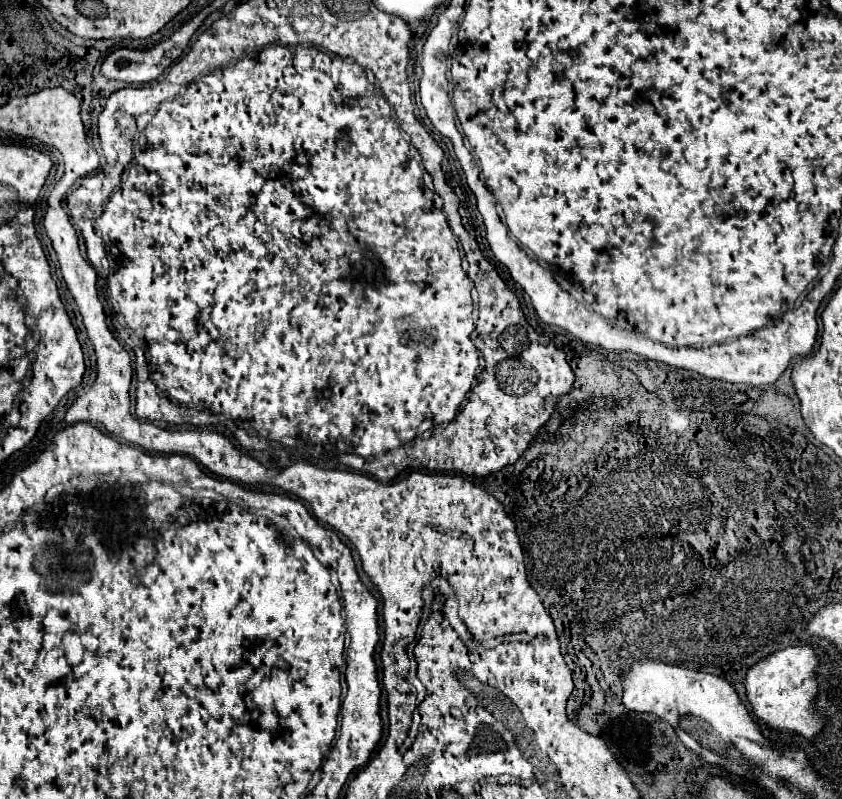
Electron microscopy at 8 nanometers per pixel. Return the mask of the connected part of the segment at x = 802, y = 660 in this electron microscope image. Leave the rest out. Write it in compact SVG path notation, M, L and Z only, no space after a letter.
M792 646L786 650L772 652L764 660L748 668L744 676L744 684L754 716L758 720L764 720L764 724L776 732L798 734L806 740L816 736L826 724L826 720L820 718L812 708L814 696L818 692L818 684L816 684L818 666L820 662L810 646Z

